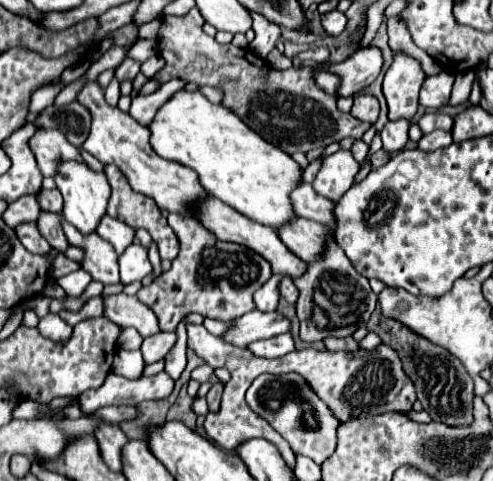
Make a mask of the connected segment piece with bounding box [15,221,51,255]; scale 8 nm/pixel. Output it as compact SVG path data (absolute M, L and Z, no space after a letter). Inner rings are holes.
M35 221L21 223L21 225L15 227L15 231L17 231L17 235L19 235L19 239L21 239L21 243L23 243L23 247L25 247L27 251L31 251L31 253L39 253L39 255L51 251L49 241L43 239L43 235L39 233L39 227L37 227Z

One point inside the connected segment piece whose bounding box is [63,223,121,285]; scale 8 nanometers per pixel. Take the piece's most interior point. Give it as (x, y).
(100, 260)

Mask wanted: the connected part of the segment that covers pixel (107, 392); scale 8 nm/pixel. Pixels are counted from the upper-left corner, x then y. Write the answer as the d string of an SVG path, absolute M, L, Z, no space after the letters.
M165 371L139 379L123 379L121 375L109 373L101 387L87 389L79 395L79 405L83 413L91 413L107 405L139 405L145 399L163 399L171 389L173 379Z

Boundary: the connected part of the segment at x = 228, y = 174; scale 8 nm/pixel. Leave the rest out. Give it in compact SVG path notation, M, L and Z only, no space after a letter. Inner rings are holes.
M177 91L157 111L149 129L151 145L161 157L193 169L199 183L213 197L241 215L271 229L279 229L297 219L289 195L303 183L303 169L291 155L251 131L233 111L209 103L197 91Z

